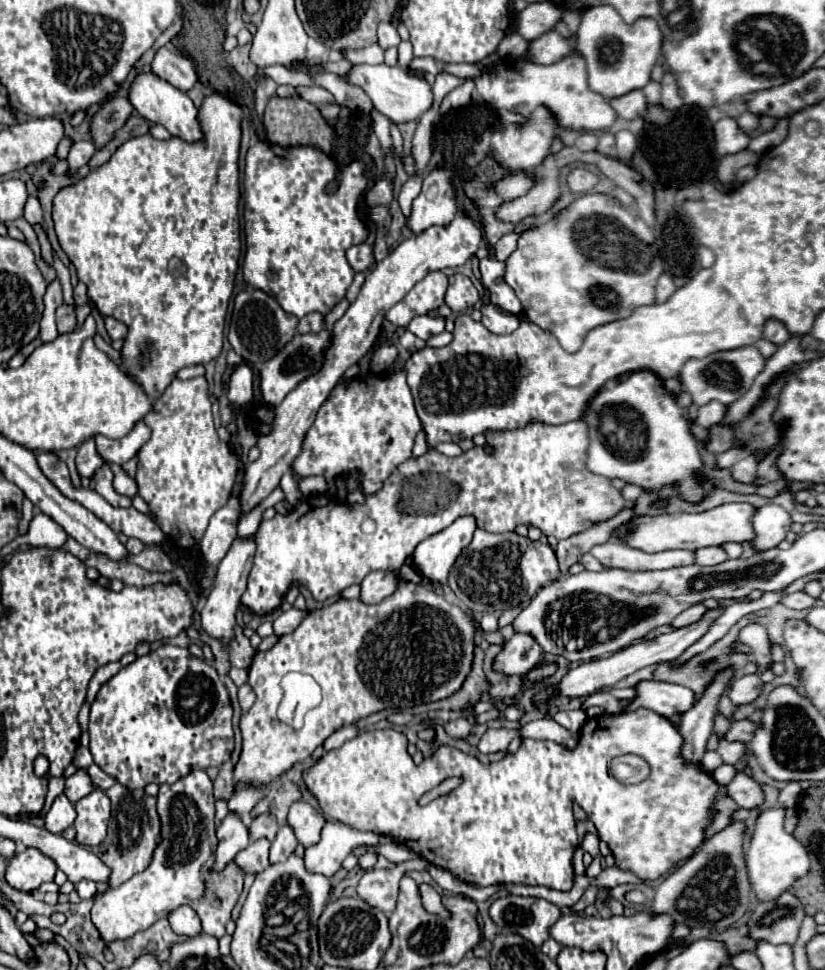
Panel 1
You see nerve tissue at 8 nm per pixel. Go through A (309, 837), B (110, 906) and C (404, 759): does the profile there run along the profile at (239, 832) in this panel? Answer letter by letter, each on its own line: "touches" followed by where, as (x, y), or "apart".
A: apart
B: touches (215, 856)
C: apart

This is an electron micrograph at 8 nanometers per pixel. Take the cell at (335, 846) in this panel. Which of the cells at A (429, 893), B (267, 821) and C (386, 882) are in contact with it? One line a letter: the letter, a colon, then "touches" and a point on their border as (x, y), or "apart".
A: apart
B: apart
C: apart

